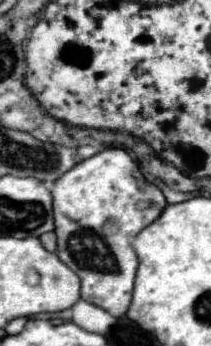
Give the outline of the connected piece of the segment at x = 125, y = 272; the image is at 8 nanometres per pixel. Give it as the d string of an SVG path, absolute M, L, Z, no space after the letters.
M105 148L99 154L81 160L69 172L65 172L53 184L51 194L57 234L57 256L81 278L81 298L107 310L115 318L123 316L131 302L133 280L137 272L137 254L131 242L167 206L163 192L157 186L143 180L139 166L123 148Z

